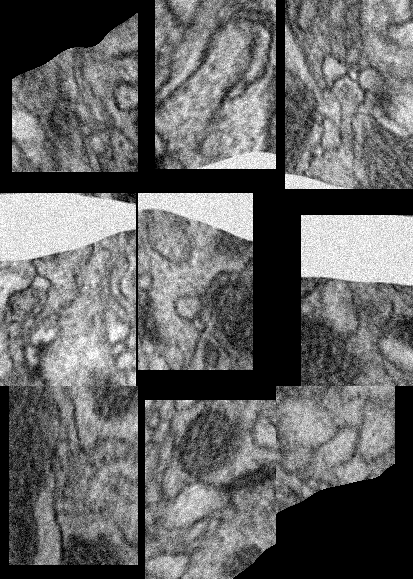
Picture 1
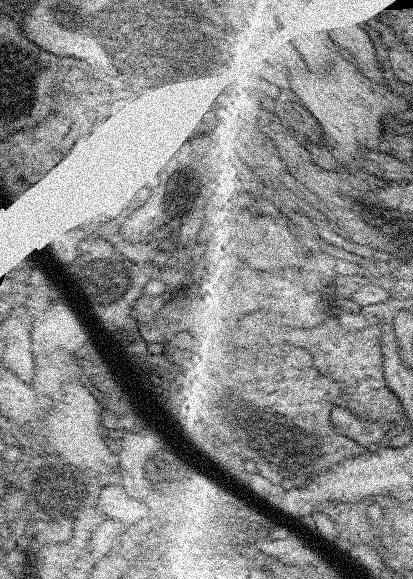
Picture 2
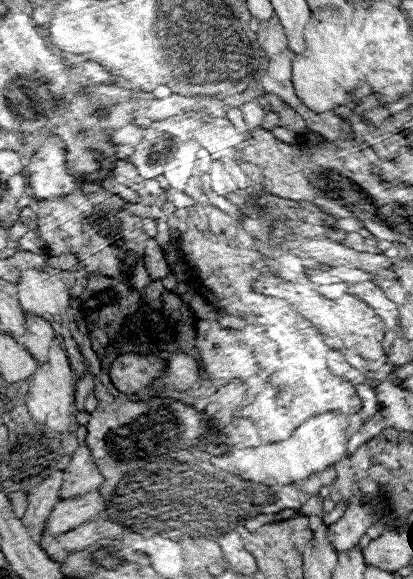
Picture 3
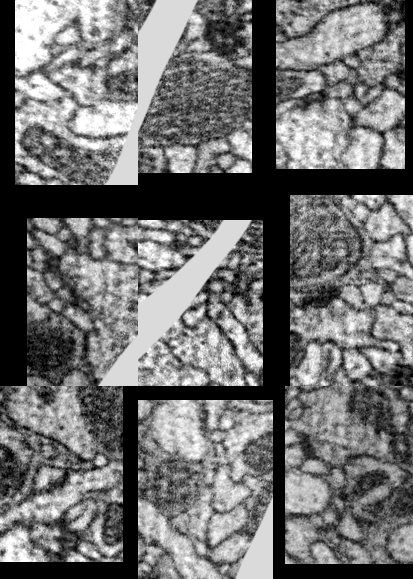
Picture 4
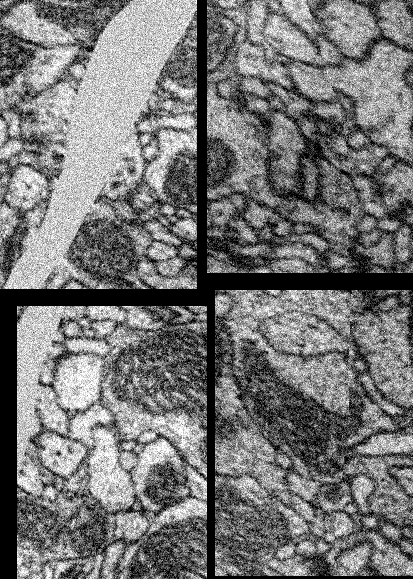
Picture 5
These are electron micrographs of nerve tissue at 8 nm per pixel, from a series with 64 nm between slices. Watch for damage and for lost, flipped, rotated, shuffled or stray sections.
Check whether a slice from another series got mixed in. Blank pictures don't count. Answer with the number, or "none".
none

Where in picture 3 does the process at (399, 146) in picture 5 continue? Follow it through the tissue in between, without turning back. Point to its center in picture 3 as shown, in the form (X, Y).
(371, 44)

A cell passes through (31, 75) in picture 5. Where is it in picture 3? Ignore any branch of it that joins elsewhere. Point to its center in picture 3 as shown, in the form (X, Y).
(0, 75)

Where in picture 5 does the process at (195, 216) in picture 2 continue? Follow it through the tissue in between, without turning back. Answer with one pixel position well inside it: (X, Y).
(187, 229)

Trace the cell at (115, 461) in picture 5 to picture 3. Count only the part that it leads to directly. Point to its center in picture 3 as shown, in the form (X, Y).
(51, 392)

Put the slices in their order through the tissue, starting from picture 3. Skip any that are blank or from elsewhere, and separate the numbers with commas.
3, 4, 2, 1, 5

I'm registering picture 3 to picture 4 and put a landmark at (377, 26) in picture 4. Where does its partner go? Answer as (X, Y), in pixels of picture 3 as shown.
(352, 438)

